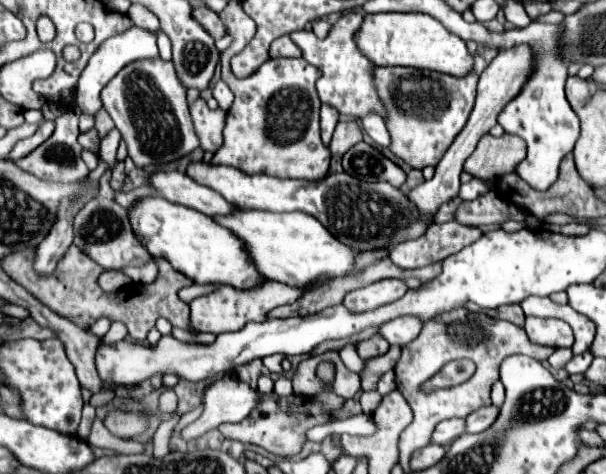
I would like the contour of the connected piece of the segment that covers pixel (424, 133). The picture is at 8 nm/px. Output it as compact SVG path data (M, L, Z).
M372 67L372 81L388 113L386 127L392 139L390 151L414 169L424 169L426 165L436 167L448 145L466 125L476 99L478 75L468 73L468 77L448 77L446 73L412 67Z

